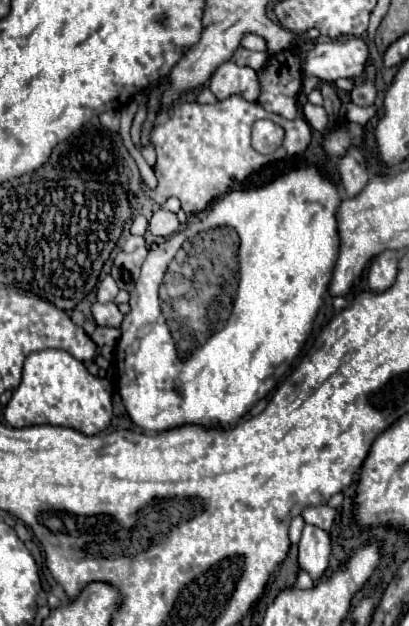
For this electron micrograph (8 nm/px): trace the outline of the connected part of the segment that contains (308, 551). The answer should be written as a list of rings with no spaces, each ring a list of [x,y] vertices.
[[[306,524],[302,530],[298,550],[300,550],[298,552],[300,568],[306,570],[312,580],[318,580],[324,574],[324,570],[328,568],[328,560],[330,560],[330,552],[332,552],[330,534],[318,526]]]

